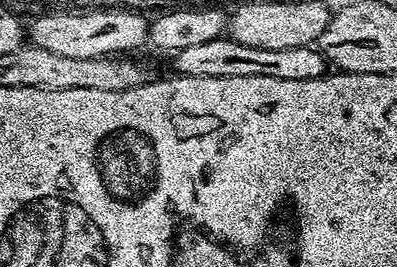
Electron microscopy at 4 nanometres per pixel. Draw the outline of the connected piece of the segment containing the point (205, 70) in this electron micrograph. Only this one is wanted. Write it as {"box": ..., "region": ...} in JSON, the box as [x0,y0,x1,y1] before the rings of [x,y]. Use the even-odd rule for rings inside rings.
{"box":[174,37,329,81],"region":[[[220,37],[205,41],[202,45],[192,45],[174,52],[175,75],[185,77],[278,77],[280,81],[313,81],[328,74],[329,64],[319,52],[318,46],[294,47],[293,49],[253,49],[253,45],[241,45],[230,37]]]}

